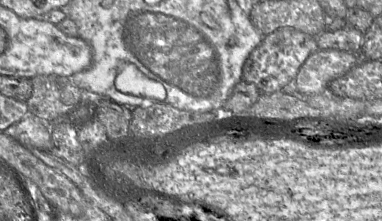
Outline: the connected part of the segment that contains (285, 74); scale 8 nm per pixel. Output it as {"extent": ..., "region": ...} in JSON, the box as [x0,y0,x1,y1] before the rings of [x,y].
{"extent":[242,27,316,93],"region":[[[283,27],[267,34],[250,52],[242,67],[242,79],[255,84],[261,93],[273,93],[284,86],[291,86],[304,61],[316,52],[315,36],[299,30]]]}

